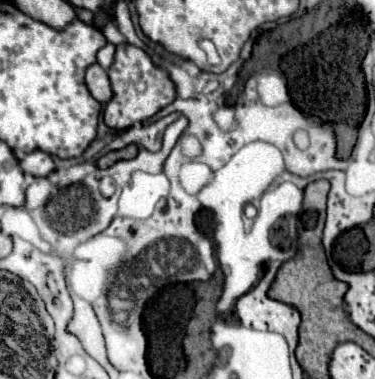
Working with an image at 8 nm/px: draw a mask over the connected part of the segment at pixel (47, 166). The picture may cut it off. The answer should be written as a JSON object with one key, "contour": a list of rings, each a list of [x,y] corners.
{"contour":[[[31,152],[21,162],[21,170],[31,176],[49,176],[55,170],[55,164],[45,152]]]}

